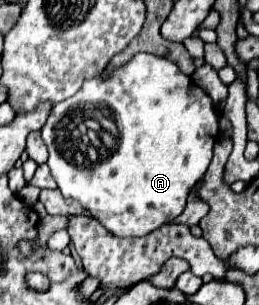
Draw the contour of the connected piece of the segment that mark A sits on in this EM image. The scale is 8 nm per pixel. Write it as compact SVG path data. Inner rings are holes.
M135 54L107 78L93 76L83 82L75 96L55 104L41 128L41 136L49 150L51 176L65 198L81 202L93 218L117 236L145 236L183 212L189 192L205 176L213 158L219 116L205 90L181 74L175 62L153 54ZM89 128L93 128L93 160L89 154Z

